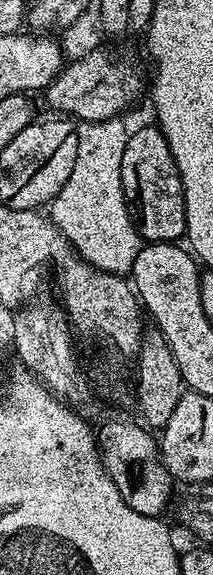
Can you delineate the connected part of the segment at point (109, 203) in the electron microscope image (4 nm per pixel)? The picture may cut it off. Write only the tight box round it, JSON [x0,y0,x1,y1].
[48,119,144,275]

